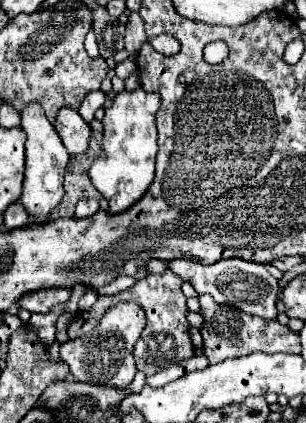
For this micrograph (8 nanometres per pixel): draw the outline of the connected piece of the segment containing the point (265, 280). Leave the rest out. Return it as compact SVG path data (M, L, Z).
M174 259L168 263L170 271L180 275L180 279L186 279L192 283L198 295L208 293L214 297L216 303L228 303L238 307L240 311L246 311L250 315L258 315L264 319L276 319L276 297L280 293L280 281L268 273L264 265L258 265L254 261L244 259L222 259L212 265L202 265L198 261L190 259Z

